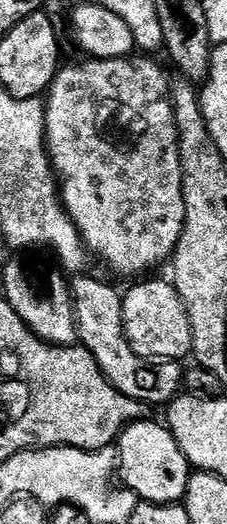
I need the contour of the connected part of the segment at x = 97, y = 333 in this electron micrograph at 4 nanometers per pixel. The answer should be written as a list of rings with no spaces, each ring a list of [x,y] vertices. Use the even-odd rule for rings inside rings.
[[[80,274],[71,281],[70,291],[76,310],[76,331],[79,343],[98,362],[102,374],[126,398],[134,398],[145,406],[167,406],[176,399],[184,380],[181,365],[175,360],[151,360],[134,354],[130,342],[124,337],[124,302],[121,293],[108,284],[95,280],[89,274]]]

